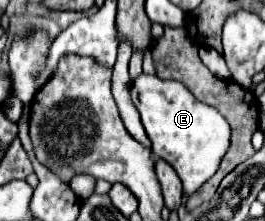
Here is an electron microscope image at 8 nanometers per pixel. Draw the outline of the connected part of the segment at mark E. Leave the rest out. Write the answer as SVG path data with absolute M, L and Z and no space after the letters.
M141 74L131 84L131 98L141 114L141 122L151 140L153 154L175 168L183 182L183 194L191 196L217 172L229 148L229 122L221 116L217 108L199 102L177 80L161 80L157 76Z

